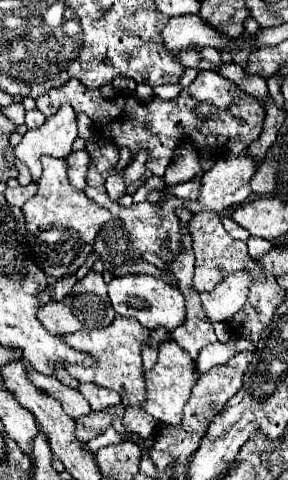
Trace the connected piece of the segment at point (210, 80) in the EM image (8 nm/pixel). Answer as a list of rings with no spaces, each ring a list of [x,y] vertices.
[[[200,71],[198,77],[188,87],[184,87],[184,91],[172,101],[154,97],[148,103],[140,103],[138,99],[124,95],[106,101],[100,97],[98,89],[88,89],[78,79],[70,79],[62,87],[50,89],[36,99],[36,107],[44,113],[46,119],[54,115],[64,103],[72,105],[78,113],[86,113],[94,121],[95,129],[110,137],[118,145],[118,149],[128,147],[132,155],[136,155],[140,147],[148,149],[148,169],[158,177],[164,177],[166,167],[172,163],[174,149],[186,137],[200,151],[214,151],[214,155],[220,155],[226,143],[238,135],[244,145],[250,145],[260,135],[266,115],[258,99],[250,99],[250,95],[246,95],[240,87],[234,87],[234,83],[230,83],[216,71]]]

